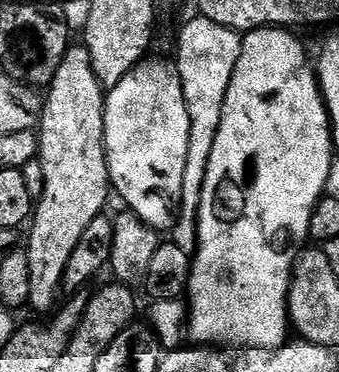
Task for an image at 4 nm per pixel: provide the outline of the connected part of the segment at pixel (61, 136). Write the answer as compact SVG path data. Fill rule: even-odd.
M69 45L64 54L58 72L46 90L44 112L40 115L38 127L38 167L44 177L44 187L38 190L38 201L30 219L32 231L28 234L26 249L30 260L30 296L28 306L44 314L57 305L56 293L64 282L64 273L72 259L72 253L82 240L82 234L90 222L105 213L104 205L110 195L110 179L108 177L108 157L104 151L104 99L106 90L101 86L94 68L90 64L90 56L83 45Z

